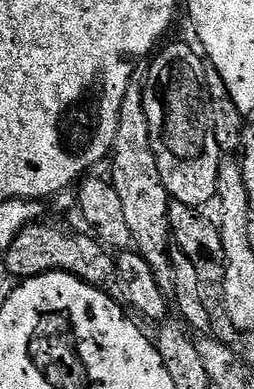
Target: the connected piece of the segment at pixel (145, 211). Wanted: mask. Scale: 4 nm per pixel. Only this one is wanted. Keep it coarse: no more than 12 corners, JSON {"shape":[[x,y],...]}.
{"shape":[[128,85],[110,155],[135,253],[175,291],[170,199],[144,88]]}

